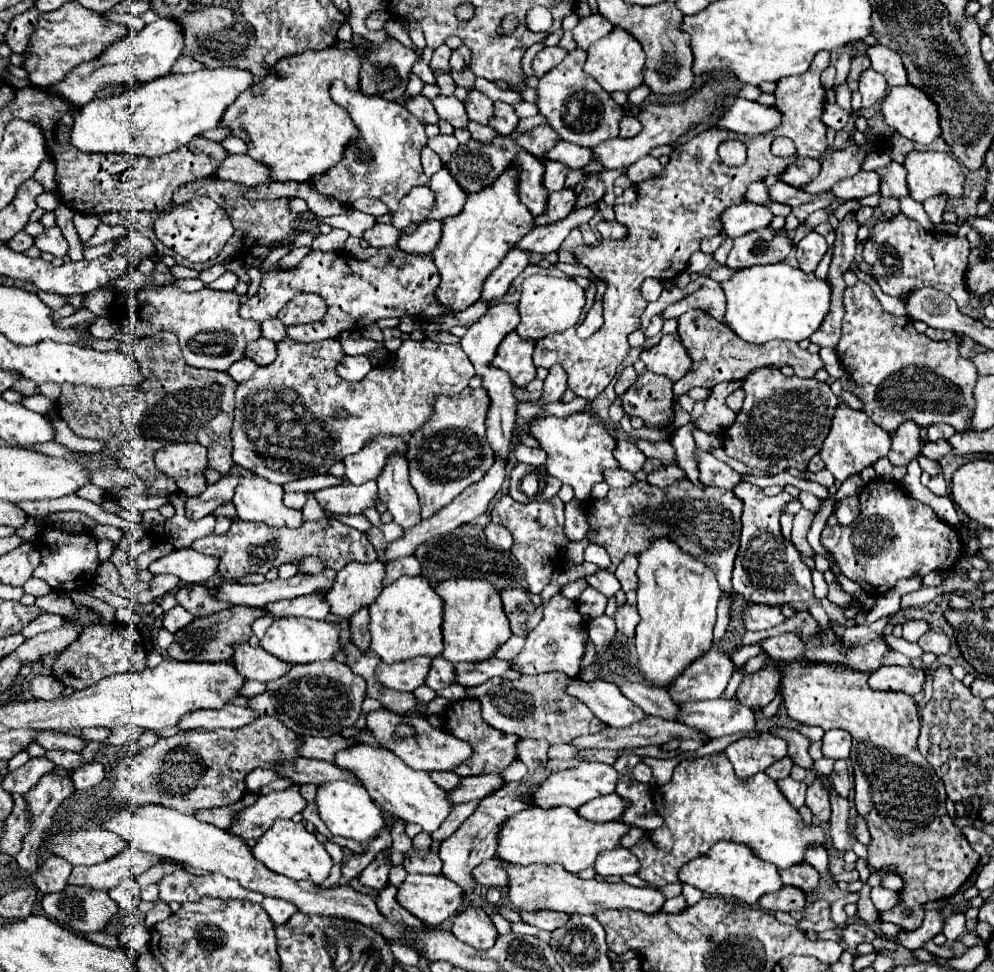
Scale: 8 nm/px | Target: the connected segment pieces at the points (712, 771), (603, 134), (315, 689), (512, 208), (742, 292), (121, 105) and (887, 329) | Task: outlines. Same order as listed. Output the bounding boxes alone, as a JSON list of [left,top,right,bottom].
[[632,753,828,887],[538,49,624,149],[250,659,366,737],[432,165,534,313],[722,263,832,343],[70,67,254,157],[836,281,976,433]]

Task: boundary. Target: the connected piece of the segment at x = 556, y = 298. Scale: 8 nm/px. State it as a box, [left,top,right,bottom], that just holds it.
[516,275,586,339]

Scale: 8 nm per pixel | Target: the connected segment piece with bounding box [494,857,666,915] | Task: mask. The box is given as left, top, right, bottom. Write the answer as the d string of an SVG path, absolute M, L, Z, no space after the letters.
M494 857L508 875L508 899L518 911L564 911L578 915L594 915L602 909L636 909L648 915L658 913L666 897L654 887L632 887L628 883L608 883L596 879L580 879L574 873L562 869L562 865L514 865Z

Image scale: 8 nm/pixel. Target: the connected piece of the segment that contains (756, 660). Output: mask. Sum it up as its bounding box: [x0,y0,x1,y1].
[742,652,770,675]

